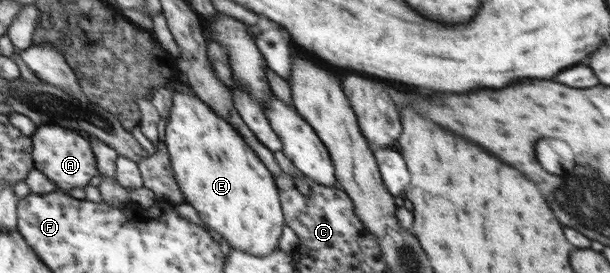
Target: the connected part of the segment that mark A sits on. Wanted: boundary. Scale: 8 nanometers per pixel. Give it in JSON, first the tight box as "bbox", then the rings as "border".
{"bbox":[32,124,99,190],"border":[[[43,124],[32,134],[32,142],[35,168],[56,184],[58,190],[84,189],[89,180],[99,174],[98,168],[95,168],[96,158],[91,152],[92,146],[75,130],[56,124]]]}

